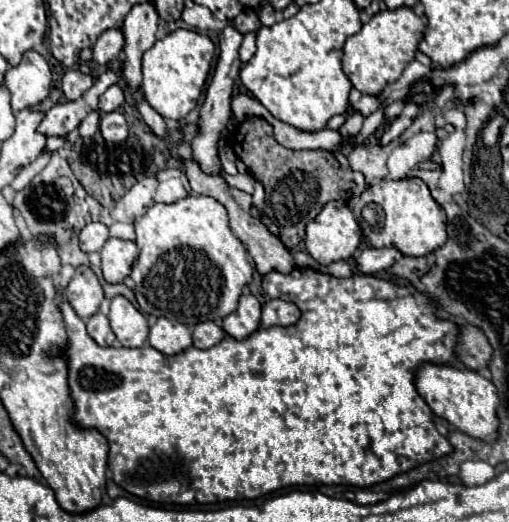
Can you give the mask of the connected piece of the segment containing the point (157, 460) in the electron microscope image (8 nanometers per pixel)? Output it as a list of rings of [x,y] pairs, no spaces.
[[[295,268],[289,274],[269,272],[263,276],[261,286],[271,298],[291,301],[299,306],[301,318],[293,326],[273,326],[259,328],[249,338],[235,340],[225,336],[217,346],[209,350],[199,350],[189,346],[181,354],[165,356],[153,346],[141,348],[113,348],[113,346],[97,346],[85,328],[85,322],[75,314],[67,300],[61,302],[61,312],[65,318],[65,328],[69,336],[67,356],[69,356],[69,386],[75,400],[73,420],[83,428],[99,430],[109,445],[108,468],[113,473],[113,482],[125,488],[129,494],[161,502],[161,504],[215,504],[225,500],[255,500],[269,492],[287,486],[317,486],[317,484],[351,484],[359,488],[369,488],[373,484],[385,482],[395,474],[407,472],[423,462],[431,462],[435,458],[447,456],[453,452],[453,446],[445,436],[441,436],[433,422],[433,412],[425,404],[425,400],[415,390],[415,368],[423,362],[429,364],[455,364],[455,344],[457,344],[457,324],[453,320],[445,320],[437,316],[437,304],[427,294],[413,290],[411,284],[399,286],[391,280],[353,274],[349,278],[335,278],[331,274],[313,270],[313,268]]]

